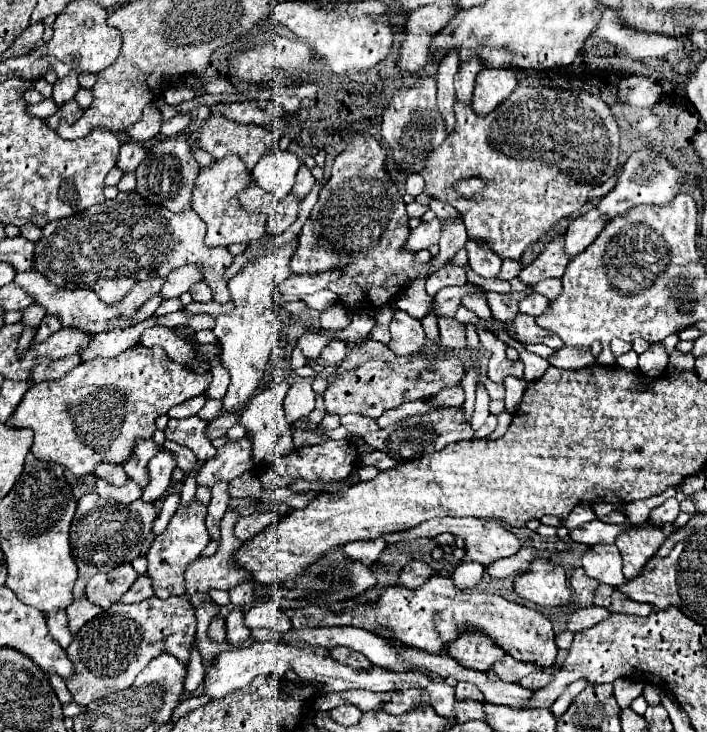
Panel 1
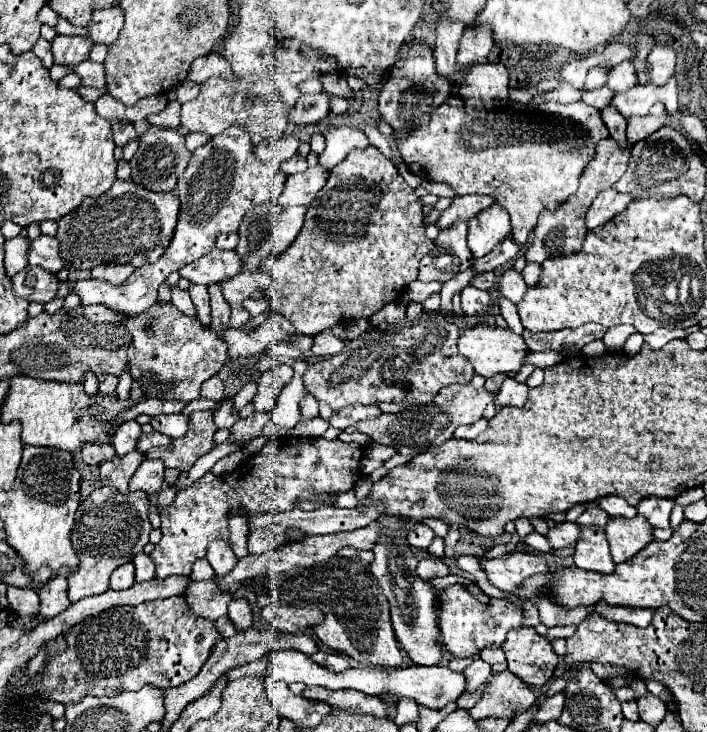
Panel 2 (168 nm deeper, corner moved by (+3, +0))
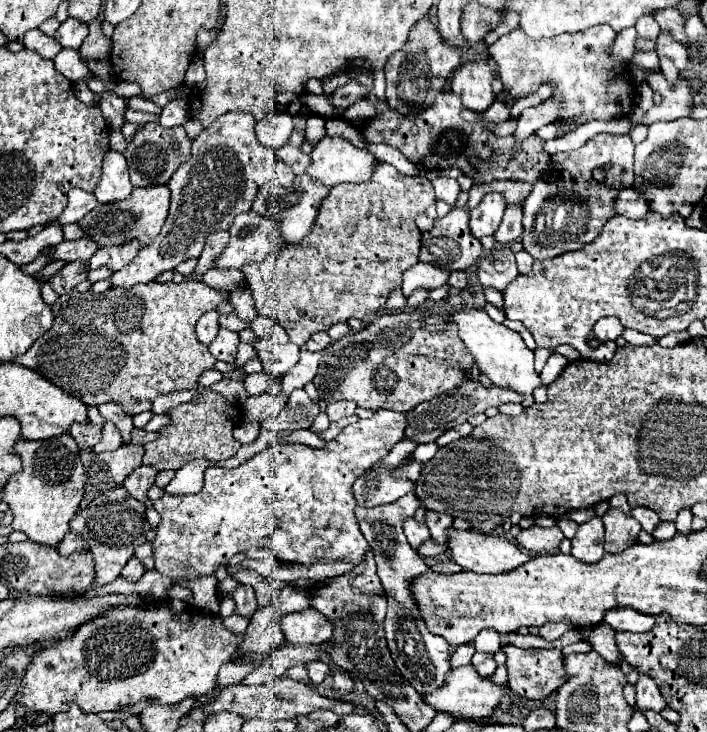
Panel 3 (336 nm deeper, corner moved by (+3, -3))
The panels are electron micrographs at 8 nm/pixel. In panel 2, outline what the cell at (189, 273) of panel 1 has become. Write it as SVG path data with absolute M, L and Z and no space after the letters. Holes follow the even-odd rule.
M214 247L210 253L200 257L198 261L180 269L180 273L182 273L182 277L190 279L192 283L210 285L210 283L218 283L222 279L232 279L236 273L242 271L242 267L244 265L240 261L240 255L236 253L236 249L222 251L222 249Z

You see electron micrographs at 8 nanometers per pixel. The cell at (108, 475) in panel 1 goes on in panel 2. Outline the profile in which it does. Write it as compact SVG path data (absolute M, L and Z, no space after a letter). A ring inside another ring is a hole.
M84 443L80 449L80 457L88 465L98 465L100 461L106 461L108 457L114 457L114 455L116 455L116 451L108 443L100 443L100 445Z

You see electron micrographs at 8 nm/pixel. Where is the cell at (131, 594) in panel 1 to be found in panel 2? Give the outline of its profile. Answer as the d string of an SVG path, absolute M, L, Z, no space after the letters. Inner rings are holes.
M138 553L138 555L134 557L134 565L136 565L136 581L138 581L138 583L140 583L140 581L150 581L150 579L156 577L156 575L154 575L154 561L152 561L150 555Z

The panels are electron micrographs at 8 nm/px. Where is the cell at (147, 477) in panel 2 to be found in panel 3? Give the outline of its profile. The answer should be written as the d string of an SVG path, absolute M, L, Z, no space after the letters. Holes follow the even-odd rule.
M140 466L136 468L126 480L124 480L124 488L128 490L128 494L140 502L148 500L148 490L154 486L158 470L152 466Z

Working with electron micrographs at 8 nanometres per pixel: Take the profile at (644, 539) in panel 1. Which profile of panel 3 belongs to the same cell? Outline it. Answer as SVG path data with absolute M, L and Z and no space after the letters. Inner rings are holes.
M610 508L602 516L602 520L604 520L604 528L606 528L606 542L604 542L606 552L616 554L638 542L638 534L642 528L640 528L638 520L634 520L632 516L626 516L620 510Z

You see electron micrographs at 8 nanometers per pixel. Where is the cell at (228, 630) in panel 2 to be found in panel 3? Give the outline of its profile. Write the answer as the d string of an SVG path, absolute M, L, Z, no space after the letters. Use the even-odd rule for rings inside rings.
M232 614L232 616L224 618L222 622L224 622L224 626L226 626L230 632L236 632L236 634L240 636L240 634L246 632L246 626L248 626L250 620L248 620L248 618L242 618L242 616L238 616L238 614Z

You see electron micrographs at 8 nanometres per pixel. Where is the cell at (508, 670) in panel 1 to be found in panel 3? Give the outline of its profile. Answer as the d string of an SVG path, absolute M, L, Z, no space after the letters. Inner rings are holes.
M484 630L484 632L480 632L476 636L474 646L476 646L478 652L488 652L488 654L494 656L500 650L500 636L496 632L492 632L492 630Z

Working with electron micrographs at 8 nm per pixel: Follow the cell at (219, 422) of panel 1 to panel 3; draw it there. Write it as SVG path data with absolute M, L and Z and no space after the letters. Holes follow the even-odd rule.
M262 370L262 372L258 372L258 374L250 374L250 376L246 376L246 380L244 380L246 392L248 392L250 396L262 394L270 384L272 384L272 380L266 376L266 372L264 372L264 370Z

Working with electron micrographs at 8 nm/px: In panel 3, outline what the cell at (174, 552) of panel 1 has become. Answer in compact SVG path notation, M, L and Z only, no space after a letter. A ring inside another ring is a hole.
M378 410L372 418L368 420L360 420L356 424L350 424L346 426L332 442L328 442L324 448L310 448L306 444L272 444L270 448L266 448L264 452L256 454L254 458L246 460L244 464L240 464L238 468L208 468L206 474L204 474L204 488L198 492L198 494L192 494L192 496L170 496L170 494L164 494L162 498L154 500L152 508L160 514L160 524L158 524L158 530L156 530L156 540L154 540L154 558L156 558L156 570L168 578L172 578L174 582L184 582L184 580L196 580L200 576L214 576L216 568L218 566L226 566L228 560L238 554L238 552L246 552L248 548L252 546L266 546L274 552L274 556L278 560L284 560L284 562L298 562L298 564L304 564L304 566L312 566L314 562L318 560L342 560L342 562L350 562L350 564L360 564L366 560L366 552L368 552L368 542L364 540L362 532L360 532L360 526L358 526L358 520L352 512L352 508L356 506L354 502L354 494L352 494L352 484L356 478L360 478L376 460L380 460L382 456L388 454L388 450L400 442L404 438L404 424L406 424L406 418L404 414L400 412L390 412L390 410Z

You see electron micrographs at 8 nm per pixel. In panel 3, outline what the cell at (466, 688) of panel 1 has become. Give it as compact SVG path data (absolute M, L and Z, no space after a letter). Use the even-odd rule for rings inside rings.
M476 652L476 654L472 656L472 666L476 668L478 676L486 676L486 678L492 676L494 670L496 670L494 658L492 658L490 654L480 654L480 652Z

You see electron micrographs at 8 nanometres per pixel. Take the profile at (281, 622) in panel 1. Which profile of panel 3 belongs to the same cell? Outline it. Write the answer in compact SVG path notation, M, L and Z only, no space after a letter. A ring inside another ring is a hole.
M306 608L302 612L292 612L282 618L282 630L288 642L300 646L318 646L332 636L334 626L316 608Z

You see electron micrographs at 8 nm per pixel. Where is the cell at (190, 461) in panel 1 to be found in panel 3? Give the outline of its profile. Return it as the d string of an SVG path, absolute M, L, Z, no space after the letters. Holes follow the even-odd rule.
M132 430L132 444L148 444L158 438L158 432L146 432L146 430Z

